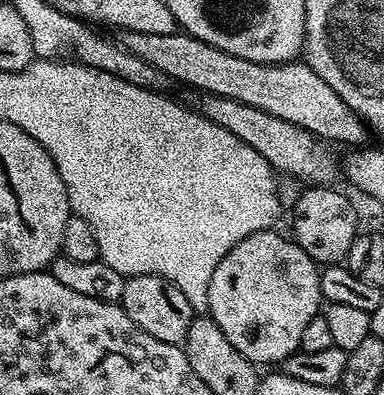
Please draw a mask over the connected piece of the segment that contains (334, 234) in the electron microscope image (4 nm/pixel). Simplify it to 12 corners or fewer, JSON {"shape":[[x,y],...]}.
{"shape":[[334,185],[295,202],[293,240],[316,264],[339,264],[360,233]]}

